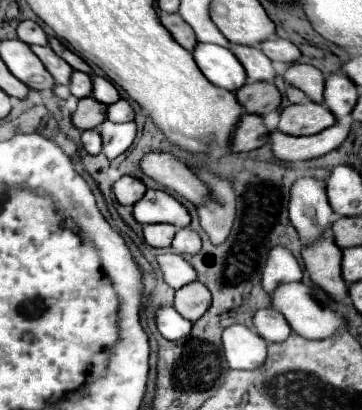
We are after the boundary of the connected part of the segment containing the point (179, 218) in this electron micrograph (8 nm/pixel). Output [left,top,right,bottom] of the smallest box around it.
[134,190,190,228]

